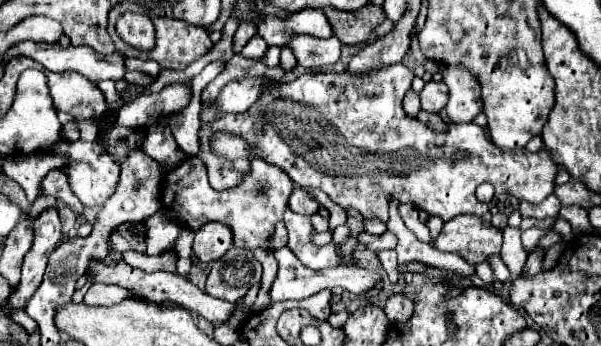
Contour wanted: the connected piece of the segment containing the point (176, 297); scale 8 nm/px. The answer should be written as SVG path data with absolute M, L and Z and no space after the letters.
M90 259L90 265L88 265L88 273L92 277L92 283L104 283L104 285L118 285L118 287L124 287L128 291L132 291L134 297L144 297L148 301L154 301L154 303L164 303L164 301L170 301L170 303L176 303L188 311L194 311L198 315L202 315L204 319L208 321L214 321L214 323L224 323L230 313L234 311L234 303L228 303L228 301L222 301L222 299L214 299L210 295L206 295L204 291L200 291L196 285L192 285L186 277L178 275L178 273L168 273L168 271L152 271L152 273L146 273L142 269L134 269L130 267L128 263L124 261L118 261L114 265L106 265L104 261L100 259Z

